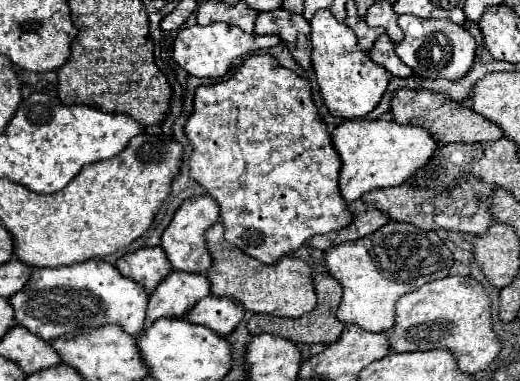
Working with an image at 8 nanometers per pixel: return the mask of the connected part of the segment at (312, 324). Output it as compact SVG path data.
M315 275L313 285L315 285L315 293L317 293L317 307L311 313L307 313L299 319L279 319L273 315L253 315L247 323L249 333L251 335L269 333L269 335L289 339L293 343L325 343L325 345L329 345L329 343L337 341L341 337L343 329L347 327L345 323L337 321L337 305L341 303L341 295L343 295L341 283L331 275Z

